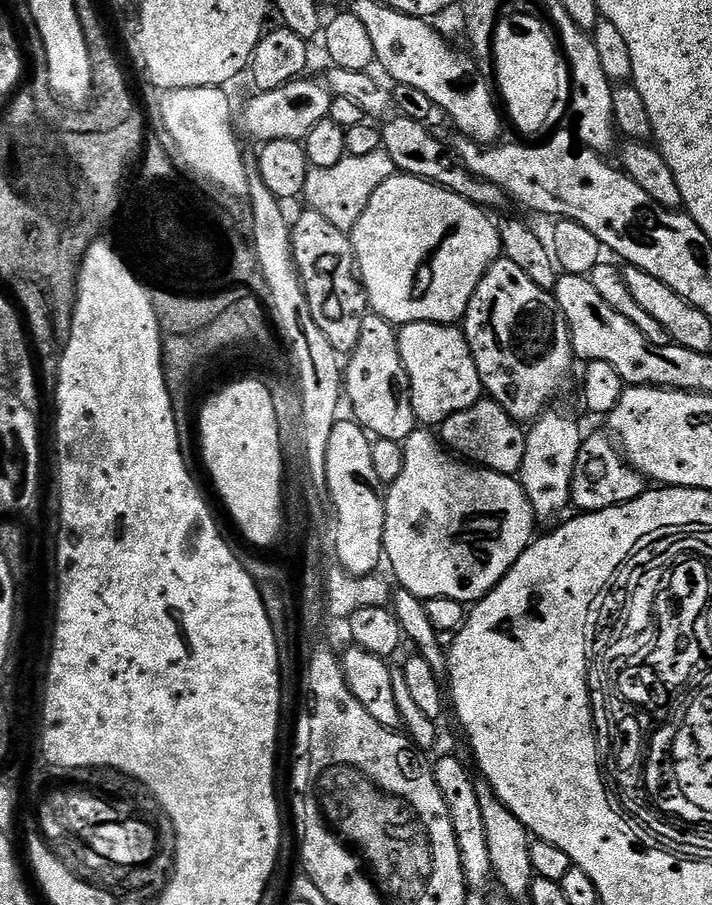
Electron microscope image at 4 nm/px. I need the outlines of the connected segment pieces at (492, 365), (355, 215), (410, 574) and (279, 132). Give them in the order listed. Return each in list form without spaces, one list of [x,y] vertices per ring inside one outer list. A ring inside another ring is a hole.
[[[509,260],[494,261],[478,282],[462,321],[462,331],[478,366],[481,389],[517,422],[531,422],[545,411],[572,368],[572,342],[568,339],[568,326],[556,307],[555,295],[549,289],[534,286],[525,272]]]
[[[383,150],[374,154],[366,154],[362,158],[354,158],[345,155],[338,166],[326,166],[325,168],[312,168],[304,183],[303,199],[308,199],[307,207],[311,211],[322,214],[326,222],[334,222],[334,226],[345,230],[351,230],[370,202],[374,190],[382,186],[382,182],[397,175],[394,162]]]
[[[417,430],[411,432],[404,441],[404,461],[402,462],[402,472],[393,484],[387,485],[386,495],[384,496],[384,513],[386,522],[384,523],[384,556],[392,563],[392,572],[396,575],[396,584],[406,589],[410,594],[420,597],[426,601],[430,598],[454,598],[465,606],[471,605],[477,600],[481,600],[491,588],[498,583],[514,566],[514,562],[519,558],[528,545],[534,539],[532,531],[536,528],[538,517],[532,509],[532,504],[526,498],[523,486],[520,485],[516,476],[507,476],[501,472],[491,472],[489,468],[473,466],[455,455],[449,454],[443,443],[435,435],[432,436],[428,430]]]
[[[292,79],[269,92],[257,91],[248,100],[248,105],[238,112],[238,128],[252,140],[267,142],[270,140],[304,141],[313,126],[328,119],[328,110],[332,105],[333,95],[328,92],[319,79]]]

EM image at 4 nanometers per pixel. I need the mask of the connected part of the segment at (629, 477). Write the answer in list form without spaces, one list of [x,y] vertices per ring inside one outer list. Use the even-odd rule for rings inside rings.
[[[585,435],[578,450],[578,458],[574,462],[570,504],[581,513],[601,512],[625,504],[641,496],[646,490],[645,477],[625,463],[617,445],[605,436]]]

